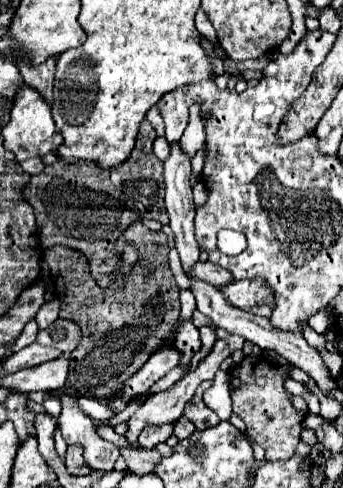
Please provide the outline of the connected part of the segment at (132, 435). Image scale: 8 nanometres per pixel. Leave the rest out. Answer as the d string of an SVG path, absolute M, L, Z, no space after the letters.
M229 334L227 338L219 338L217 342L215 342L215 346L213 346L213 350L209 352L209 356L205 358L205 360L201 360L199 362L199 366L193 370L193 372L189 372L185 378L181 378L179 382L175 382L175 386L171 386L167 392L159 392L159 394L153 394L153 396L149 396L147 400L145 400L145 404L127 420L127 424L129 424L129 430L127 430L127 434L125 434L125 438L127 438L127 442L129 442L129 448L131 450L137 450L139 448L139 442L137 442L137 438L139 438L139 434L141 434L141 430L145 428L145 426L159 426L159 424L167 424L167 422L175 422L181 414L183 414L183 408L185 408L185 404L193 398L193 394L195 394L195 390L197 390L197 386L201 384L201 382L205 382L205 380L213 380L213 376L215 376L215 372L219 370L219 366L221 366L221 362L225 360L225 358L229 358L237 348L243 348L243 336L235 336L235 334Z

